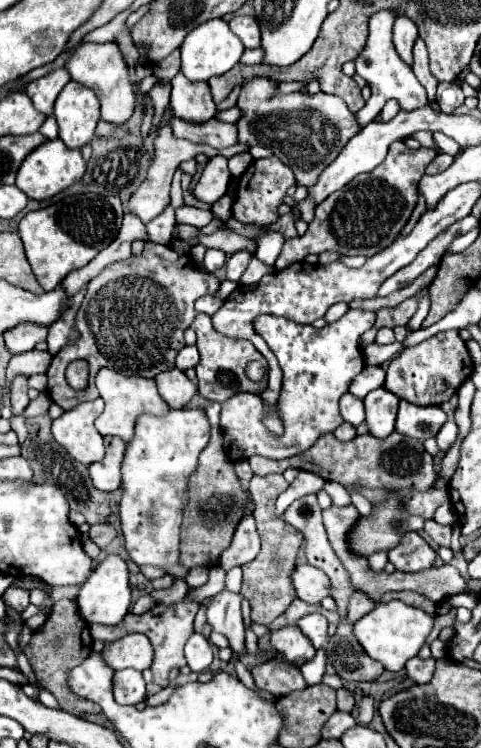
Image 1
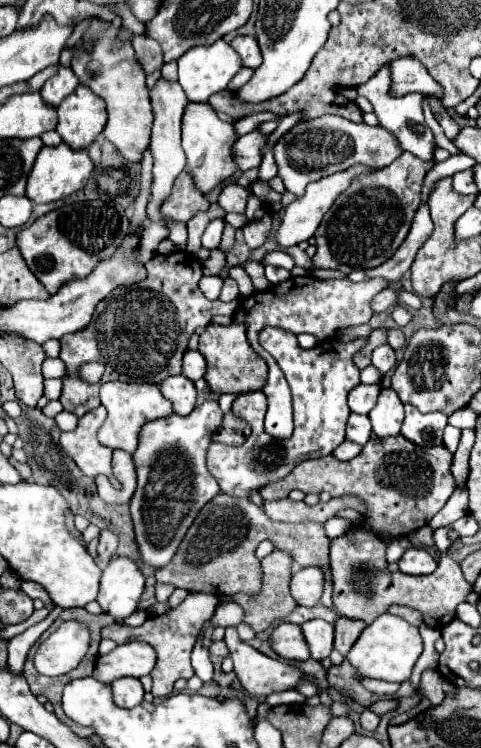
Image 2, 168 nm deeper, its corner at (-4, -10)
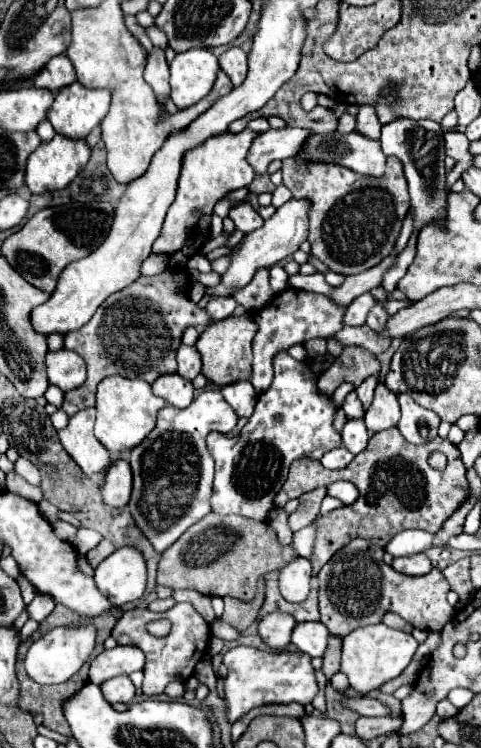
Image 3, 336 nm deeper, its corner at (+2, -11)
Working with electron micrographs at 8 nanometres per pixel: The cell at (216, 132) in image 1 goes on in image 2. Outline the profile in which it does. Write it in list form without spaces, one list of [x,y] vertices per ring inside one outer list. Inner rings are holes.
[[[258,130],[238,138],[238,142],[234,144],[234,160],[242,172],[260,166],[262,150],[264,150],[266,142],[268,142],[268,136]]]

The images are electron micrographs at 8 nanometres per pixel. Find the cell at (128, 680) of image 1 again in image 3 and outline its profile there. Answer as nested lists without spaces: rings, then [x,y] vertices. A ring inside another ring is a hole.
[[[112,677],[100,685],[102,695],[108,703],[130,703],[134,699],[134,685],[128,677]]]

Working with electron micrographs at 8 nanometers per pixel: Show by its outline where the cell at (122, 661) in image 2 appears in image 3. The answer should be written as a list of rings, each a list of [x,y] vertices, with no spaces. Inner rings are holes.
[[[116,645],[114,649],[102,651],[90,663],[90,683],[100,685],[116,675],[130,675],[134,671],[142,671],[144,667],[144,653],[138,647],[130,645]]]

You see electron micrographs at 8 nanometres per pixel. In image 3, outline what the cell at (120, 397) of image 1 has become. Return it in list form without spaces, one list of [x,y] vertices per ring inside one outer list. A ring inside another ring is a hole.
[[[106,377],[98,383],[96,391],[96,427],[94,435],[96,439],[110,451],[112,459],[124,457],[132,447],[142,443],[156,423],[156,413],[166,405],[164,399],[156,397],[150,389],[150,385],[142,379],[126,379],[126,377]]]

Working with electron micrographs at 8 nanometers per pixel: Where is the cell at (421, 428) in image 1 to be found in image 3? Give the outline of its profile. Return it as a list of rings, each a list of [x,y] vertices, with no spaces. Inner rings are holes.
[[[402,393],[398,395],[398,401],[402,409],[402,419],[398,423],[402,437],[414,445],[432,441],[438,435],[440,417],[434,411],[420,407],[414,399],[410,399],[410,395]]]

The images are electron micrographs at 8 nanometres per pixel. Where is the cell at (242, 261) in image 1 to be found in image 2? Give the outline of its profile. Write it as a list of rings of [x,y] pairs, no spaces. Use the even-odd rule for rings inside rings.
[[[226,278],[224,280],[224,286],[222,286],[222,294],[220,294],[220,300],[222,302],[232,302],[238,298],[238,284],[232,280],[232,278]]]

